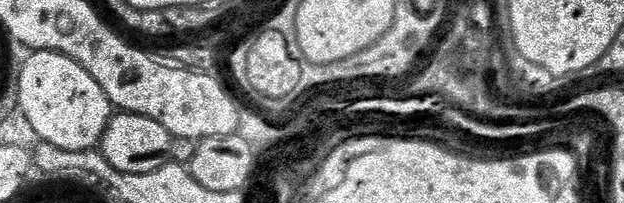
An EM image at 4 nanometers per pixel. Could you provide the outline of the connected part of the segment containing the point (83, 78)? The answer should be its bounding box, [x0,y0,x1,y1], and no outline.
[18,51,114,151]

